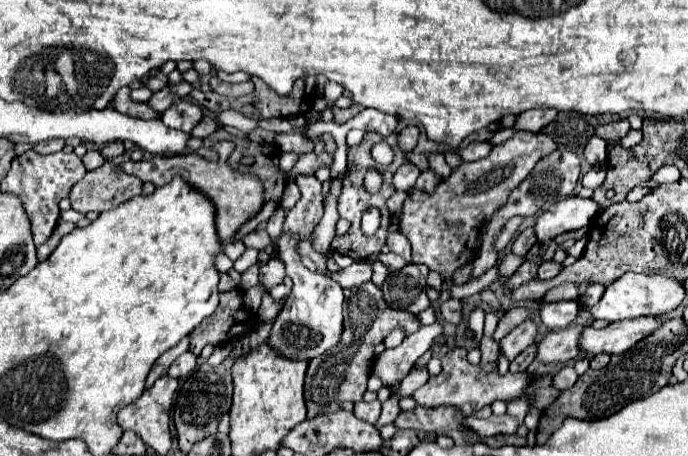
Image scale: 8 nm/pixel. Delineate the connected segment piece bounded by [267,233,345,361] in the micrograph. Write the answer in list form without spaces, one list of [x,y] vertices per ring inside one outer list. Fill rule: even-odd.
[[[281,235],[277,241],[277,257],[285,263],[287,275],[293,281],[293,291],[289,293],[289,299],[275,319],[275,325],[269,335],[269,345],[287,359],[313,359],[333,345],[337,345],[343,329],[343,289],[329,277],[321,273],[311,273],[303,267],[299,253],[295,251],[299,241],[293,241],[293,237]]]

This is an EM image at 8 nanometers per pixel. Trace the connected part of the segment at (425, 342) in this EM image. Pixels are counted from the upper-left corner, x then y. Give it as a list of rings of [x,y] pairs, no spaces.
[[[433,323],[425,327],[425,331],[411,333],[403,339],[403,343],[395,349],[385,349],[373,367],[373,373],[383,381],[385,387],[391,387],[399,383],[411,367],[417,363],[417,359],[433,345],[433,339],[443,333],[441,323]]]

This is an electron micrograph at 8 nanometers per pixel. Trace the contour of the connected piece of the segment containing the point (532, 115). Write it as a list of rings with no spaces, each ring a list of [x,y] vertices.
[[[529,109],[523,111],[517,119],[515,119],[515,131],[531,131],[537,133],[539,129],[543,129],[547,123],[551,123],[557,117],[555,109]]]

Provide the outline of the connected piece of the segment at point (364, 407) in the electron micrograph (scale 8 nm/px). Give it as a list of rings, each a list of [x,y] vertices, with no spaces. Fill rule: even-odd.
[[[375,399],[375,401],[371,401],[371,403],[359,401],[359,403],[353,405],[353,413],[355,413],[355,417],[359,417],[359,419],[363,419],[363,421],[375,423],[377,417],[379,417],[379,413],[381,413],[381,403],[379,403],[379,399]]]

